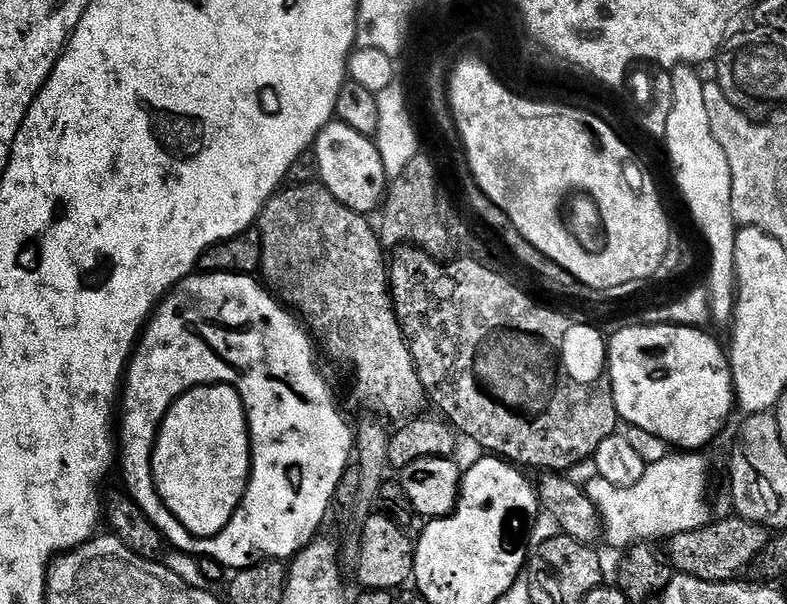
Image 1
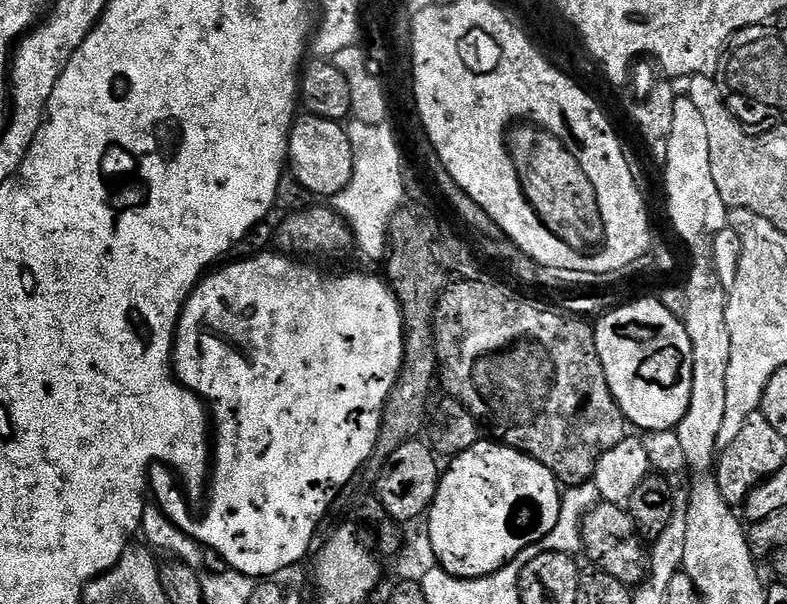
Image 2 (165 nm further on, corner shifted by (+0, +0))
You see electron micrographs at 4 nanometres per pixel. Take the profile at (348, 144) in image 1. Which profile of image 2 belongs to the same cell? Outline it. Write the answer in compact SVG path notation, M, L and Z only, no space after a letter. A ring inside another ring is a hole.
M311 114L297 119L288 137L290 172L308 192L333 198L351 181L352 150L343 123Z

